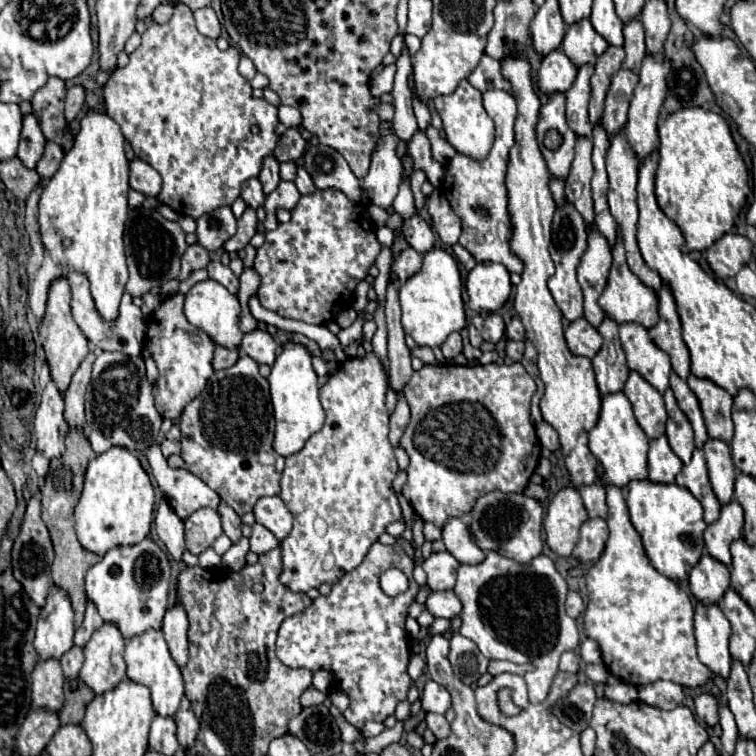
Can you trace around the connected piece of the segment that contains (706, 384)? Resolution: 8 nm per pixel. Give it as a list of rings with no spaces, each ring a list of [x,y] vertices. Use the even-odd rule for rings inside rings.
[[[693,373],[687,377],[687,383],[699,399],[709,437],[717,437],[729,443],[733,437],[733,421],[731,421],[733,397],[723,387],[715,385],[713,381],[695,377]]]

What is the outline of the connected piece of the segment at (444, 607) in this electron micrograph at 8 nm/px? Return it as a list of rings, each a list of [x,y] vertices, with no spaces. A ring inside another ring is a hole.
[[[435,591],[427,599],[427,611],[433,617],[453,619],[461,613],[461,601],[453,591]]]

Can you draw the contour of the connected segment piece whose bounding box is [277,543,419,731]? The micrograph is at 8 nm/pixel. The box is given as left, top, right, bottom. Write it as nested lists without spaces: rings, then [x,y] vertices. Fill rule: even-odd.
[[[375,543],[361,565],[331,585],[327,597],[319,595],[303,613],[287,617],[279,627],[277,657],[293,669],[305,667],[313,673],[323,667],[331,669],[335,689],[347,693],[351,699],[343,715],[359,731],[365,721],[385,721],[393,715],[397,703],[405,701],[409,689],[415,685],[407,673],[411,649],[405,631],[409,607],[419,591],[413,579],[413,565],[413,559],[401,545]],[[391,567],[401,569],[409,579],[409,589],[397,597],[385,595],[379,585],[381,573]]]

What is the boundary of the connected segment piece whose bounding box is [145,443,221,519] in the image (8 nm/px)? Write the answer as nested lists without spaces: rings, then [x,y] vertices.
[[[157,443],[147,447],[145,455],[149,459],[149,465],[153,469],[161,493],[165,495],[165,499],[181,519],[187,519],[191,513],[195,513],[201,507],[217,509],[221,501],[219,495],[199,477],[189,473],[185,467],[171,469],[165,457],[161,455],[161,447]]]

